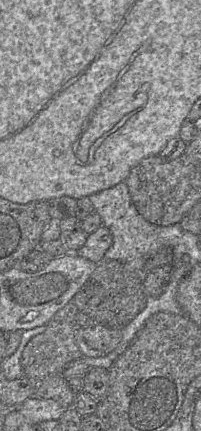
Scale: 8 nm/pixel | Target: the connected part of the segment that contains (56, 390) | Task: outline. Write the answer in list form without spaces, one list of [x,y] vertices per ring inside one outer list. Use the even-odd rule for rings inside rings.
[[[75,317],[74,322],[55,321],[52,318],[46,324],[44,332],[31,338],[21,356],[23,377],[35,382],[35,397],[54,400],[65,409],[73,407],[76,395],[69,388],[62,371],[66,364],[82,357],[75,333]]]

